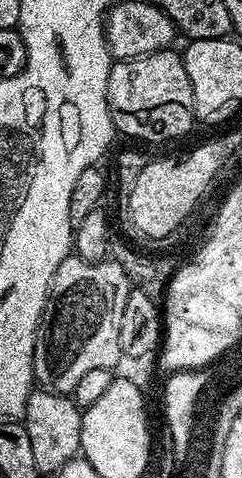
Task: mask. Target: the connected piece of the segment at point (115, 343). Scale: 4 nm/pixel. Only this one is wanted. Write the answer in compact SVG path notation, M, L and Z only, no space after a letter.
M70 256L61 261L49 286L49 300L45 303L45 313L41 315L39 337L33 353L33 377L40 389L72 395L79 380L83 380L87 372L95 368L113 370L116 362L122 361L119 332L123 324L123 304L127 304L130 289L127 272L114 260L88 262Z

